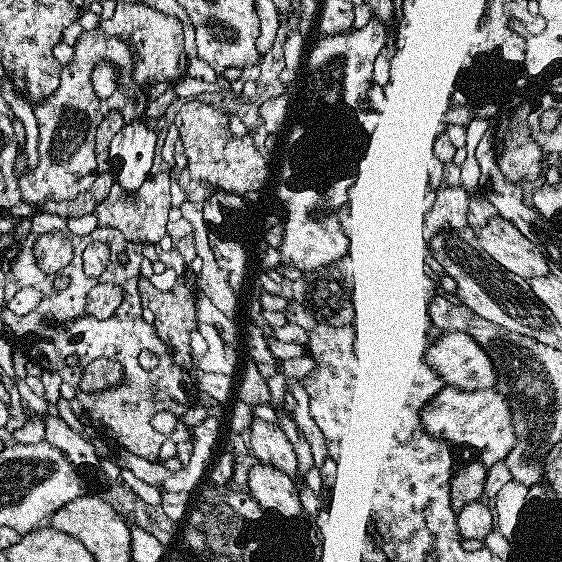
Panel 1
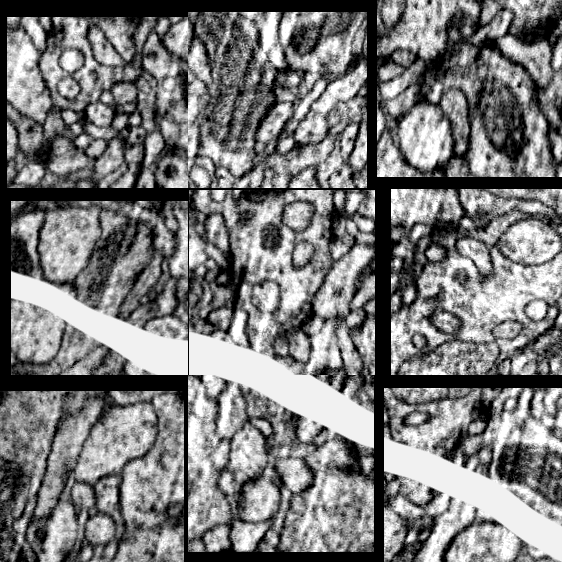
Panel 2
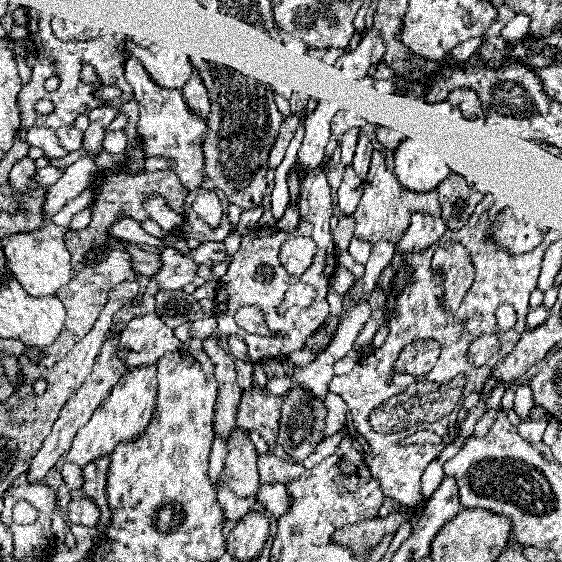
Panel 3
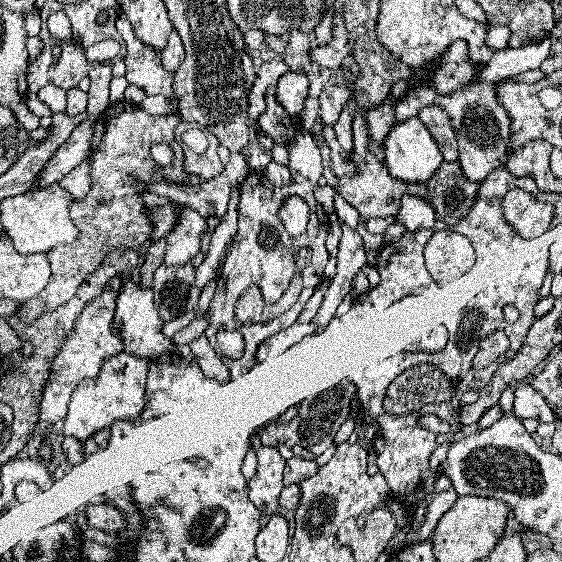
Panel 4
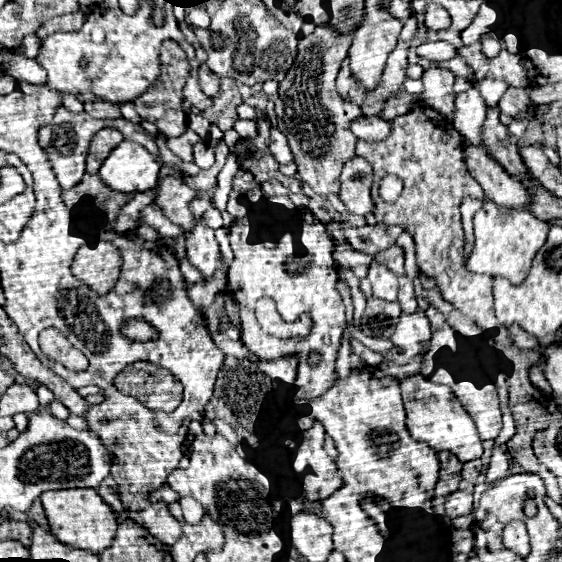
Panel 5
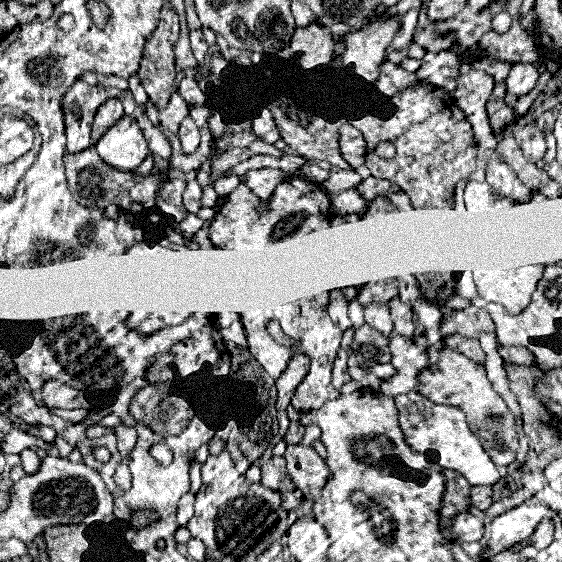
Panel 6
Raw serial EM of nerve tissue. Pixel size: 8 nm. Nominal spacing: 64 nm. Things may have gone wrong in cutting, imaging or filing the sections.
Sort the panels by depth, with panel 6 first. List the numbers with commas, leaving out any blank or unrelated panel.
6, 5, 4, 3, 2, 1

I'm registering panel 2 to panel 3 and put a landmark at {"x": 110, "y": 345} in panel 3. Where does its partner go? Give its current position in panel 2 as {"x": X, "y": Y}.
{"x": 114, "y": 370}

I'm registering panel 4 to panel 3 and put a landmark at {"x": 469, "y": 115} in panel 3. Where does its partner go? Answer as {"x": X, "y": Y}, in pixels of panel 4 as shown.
{"x": 441, "y": 137}

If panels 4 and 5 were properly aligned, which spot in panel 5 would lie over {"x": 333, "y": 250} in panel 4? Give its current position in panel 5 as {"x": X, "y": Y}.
{"x": 225, "y": 259}

